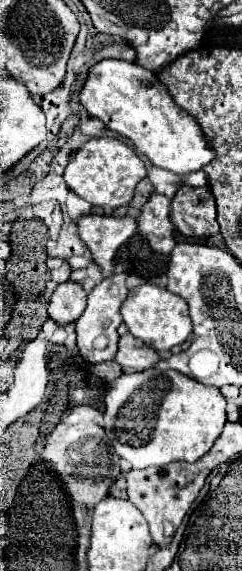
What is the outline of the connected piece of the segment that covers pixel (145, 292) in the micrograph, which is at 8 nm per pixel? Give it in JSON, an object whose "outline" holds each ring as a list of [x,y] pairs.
{"outline":[[[149,283],[139,285],[129,291],[127,299],[121,305],[121,315],[123,315],[123,321],[129,329],[129,333],[157,351],[169,351],[175,345],[185,343],[193,329],[185,299],[163,287],[149,285]]]}

